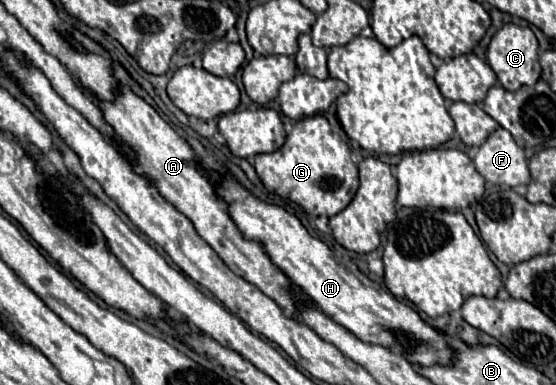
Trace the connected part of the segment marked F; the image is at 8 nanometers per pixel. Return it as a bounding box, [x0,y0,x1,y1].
[474,128,530,186]

